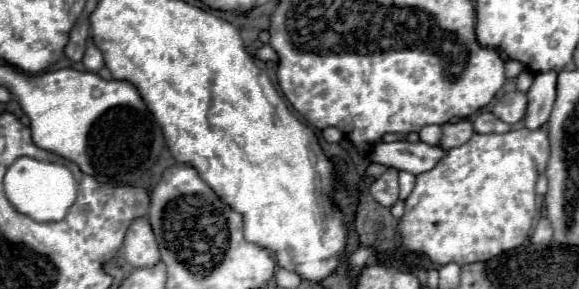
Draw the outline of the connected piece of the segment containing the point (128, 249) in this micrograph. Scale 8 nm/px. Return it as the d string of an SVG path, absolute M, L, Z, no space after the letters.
M137 217L127 227L123 239L123 259L131 267L151 267L159 261L159 247L147 217Z

